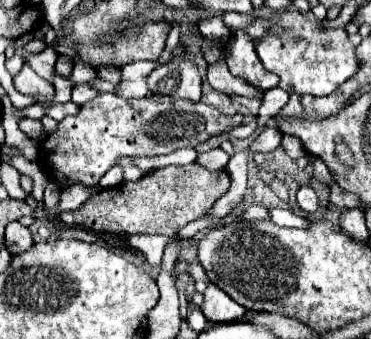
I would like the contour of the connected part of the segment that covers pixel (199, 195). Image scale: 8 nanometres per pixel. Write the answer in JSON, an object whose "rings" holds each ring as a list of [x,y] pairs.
{"rings":[[[198,162],[186,166],[158,168],[138,182],[122,182],[114,188],[104,188],[84,202],[78,210],[62,212],[60,220],[66,226],[84,226],[96,232],[112,234],[162,234],[174,238],[188,222],[202,218],[212,204],[230,188],[226,170],[206,170]]]}

